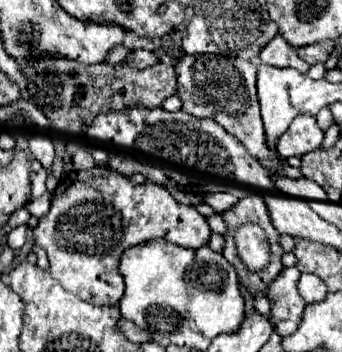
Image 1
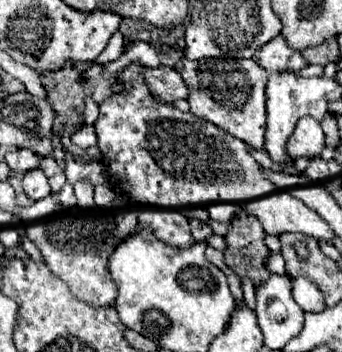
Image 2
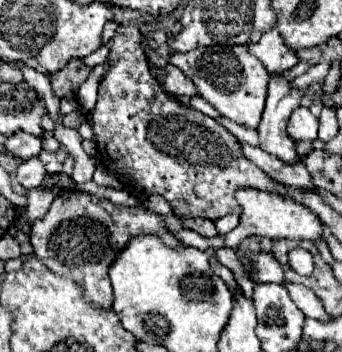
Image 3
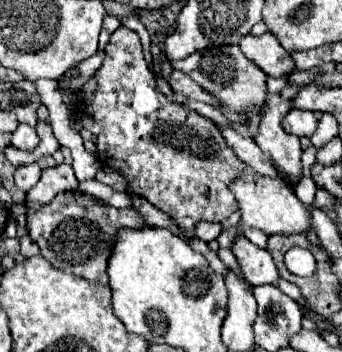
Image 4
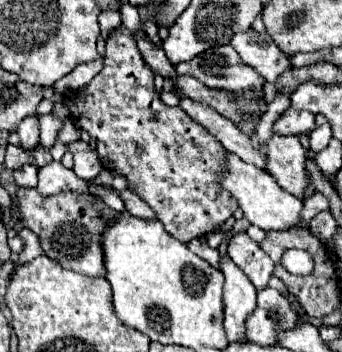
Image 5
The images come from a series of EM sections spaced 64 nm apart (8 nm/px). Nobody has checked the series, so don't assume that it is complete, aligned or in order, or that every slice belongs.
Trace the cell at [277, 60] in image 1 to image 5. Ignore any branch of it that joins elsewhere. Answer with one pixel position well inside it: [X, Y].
[258, 50]

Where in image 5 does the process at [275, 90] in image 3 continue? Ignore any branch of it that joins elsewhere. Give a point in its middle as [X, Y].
[287, 160]

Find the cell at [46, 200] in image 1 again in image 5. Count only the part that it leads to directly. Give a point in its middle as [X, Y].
[52, 180]

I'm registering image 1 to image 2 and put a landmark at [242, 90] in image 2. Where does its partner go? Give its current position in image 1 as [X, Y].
[237, 88]

